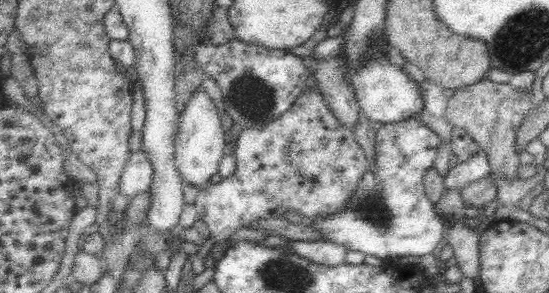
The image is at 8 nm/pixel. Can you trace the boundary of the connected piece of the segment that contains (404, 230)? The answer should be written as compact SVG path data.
M416 118L382 124L375 135L376 173L367 170L352 201L340 215L306 223L316 226L328 241L380 259L432 254L446 231L442 217L435 213L433 203L426 196L423 178L427 168L434 164L440 138Z

